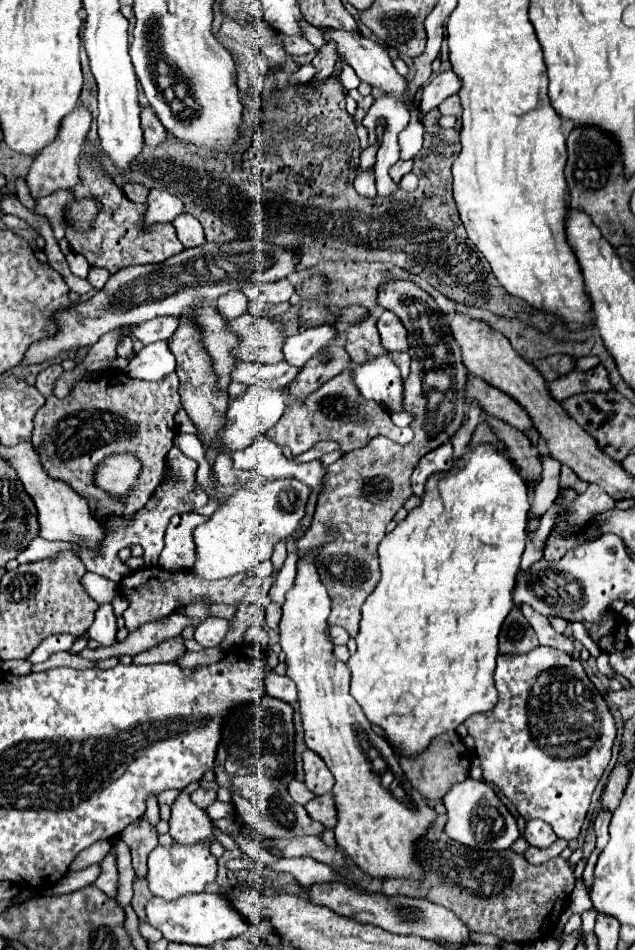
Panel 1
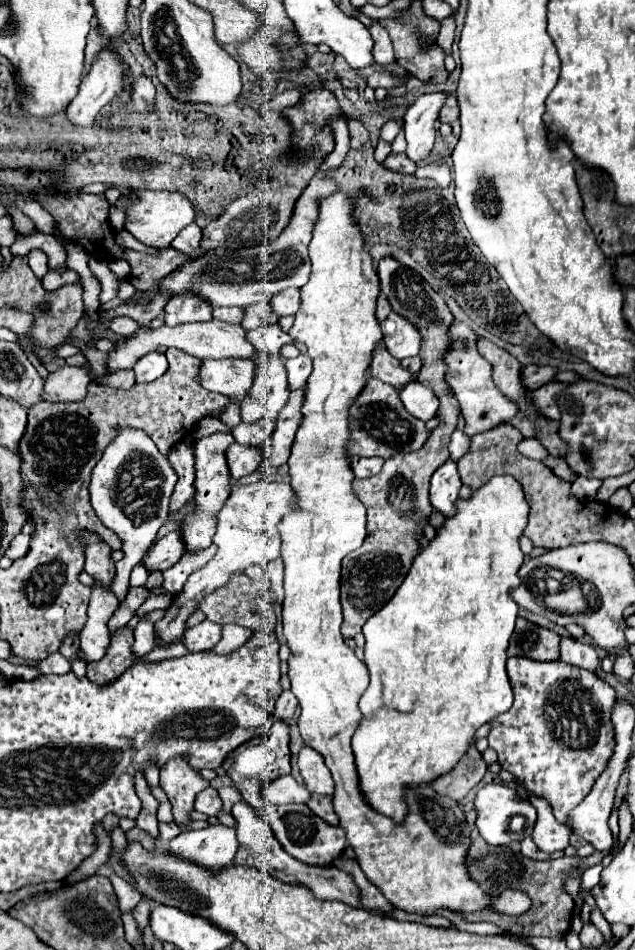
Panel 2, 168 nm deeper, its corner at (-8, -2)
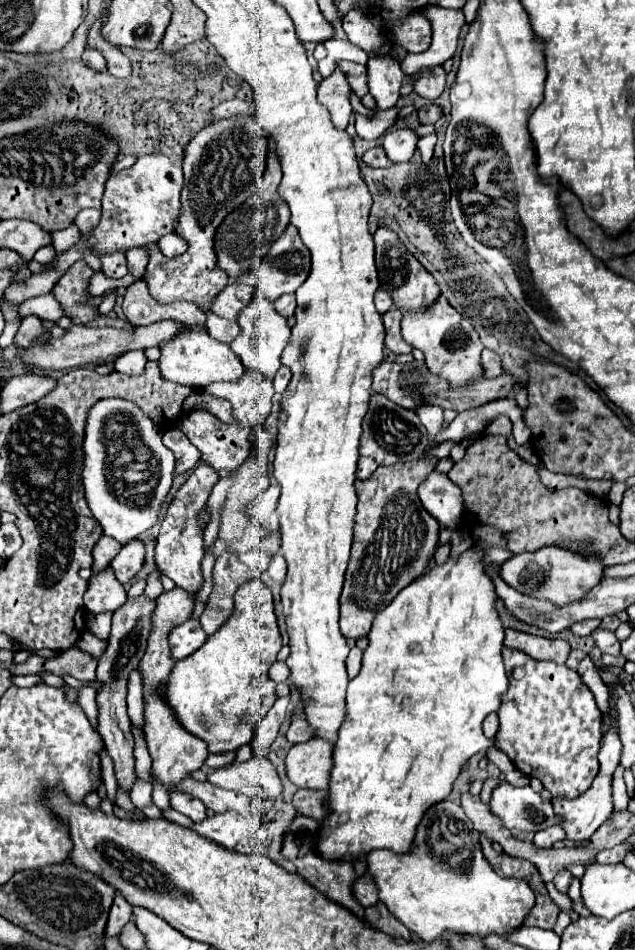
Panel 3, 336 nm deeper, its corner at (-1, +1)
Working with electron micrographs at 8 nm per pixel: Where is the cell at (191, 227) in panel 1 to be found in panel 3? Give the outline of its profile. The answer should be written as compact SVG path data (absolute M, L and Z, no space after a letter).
M168 233L168 235L164 235L164 237L158 241L158 247L160 247L162 255L168 257L168 259L178 257L178 255L182 255L182 253L188 249L188 247L186 247L186 241L184 241L178 233Z

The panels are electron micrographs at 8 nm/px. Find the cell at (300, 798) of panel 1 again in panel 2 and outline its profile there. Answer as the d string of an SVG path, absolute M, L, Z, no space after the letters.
M291 774L279 776L275 780L265 782L263 786L263 798L273 804L291 804L291 802L307 802L309 800L309 790L305 786L297 784Z

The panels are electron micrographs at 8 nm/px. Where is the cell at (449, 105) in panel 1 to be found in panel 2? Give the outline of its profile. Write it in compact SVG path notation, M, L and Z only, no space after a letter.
M449 96L445 100L445 106L441 108L439 112L439 120L441 122L453 122L459 118L459 106L457 106L457 98L455 96Z

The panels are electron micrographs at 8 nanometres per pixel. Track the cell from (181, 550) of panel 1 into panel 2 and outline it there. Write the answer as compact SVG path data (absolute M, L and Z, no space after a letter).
M169 532L163 538L159 538L143 558L143 566L147 572L165 572L171 568L179 558L183 556L183 542L179 532Z

